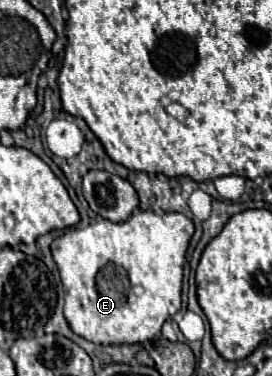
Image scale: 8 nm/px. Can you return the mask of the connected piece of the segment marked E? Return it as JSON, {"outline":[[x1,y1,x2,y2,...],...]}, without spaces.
{"outline":[[137,211,133,213,127,221,121,221,121,223,113,223,113,221,95,221,83,229,69,228,61,237,57,237,53,243,51,243,51,253,53,253,53,259,59,267,59,273,61,273,61,281,63,281,63,287,65,287,65,317,67,317,67,323,69,327,85,337,87,341,91,343,145,343,149,339,153,339,155,335,161,333,161,325,171,319,179,309,181,309,181,281,183,281,183,261,186,261,187,245,189,245,189,239,193,235,193,221,187,219,183,213,163,213,163,215,157,215,153,211]]}

